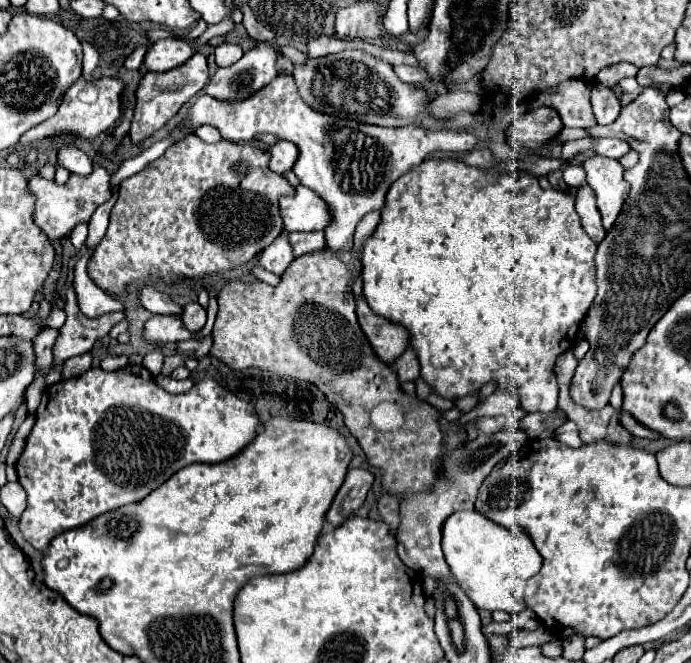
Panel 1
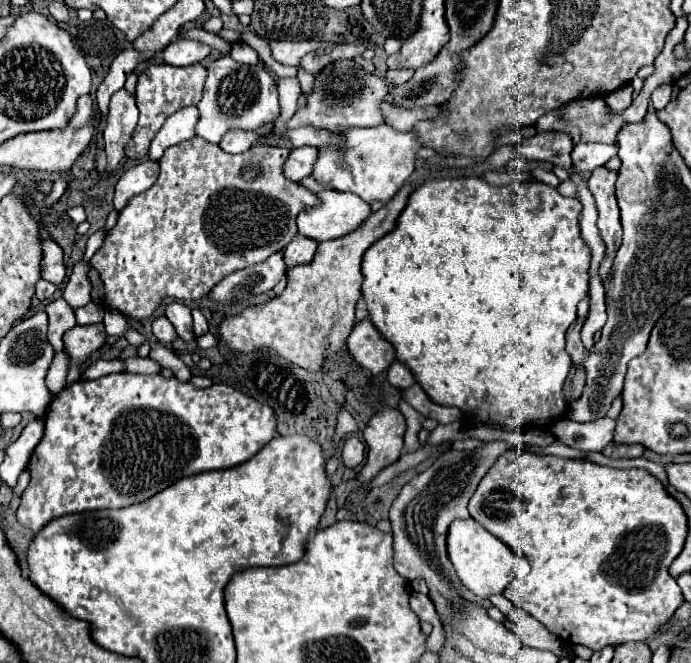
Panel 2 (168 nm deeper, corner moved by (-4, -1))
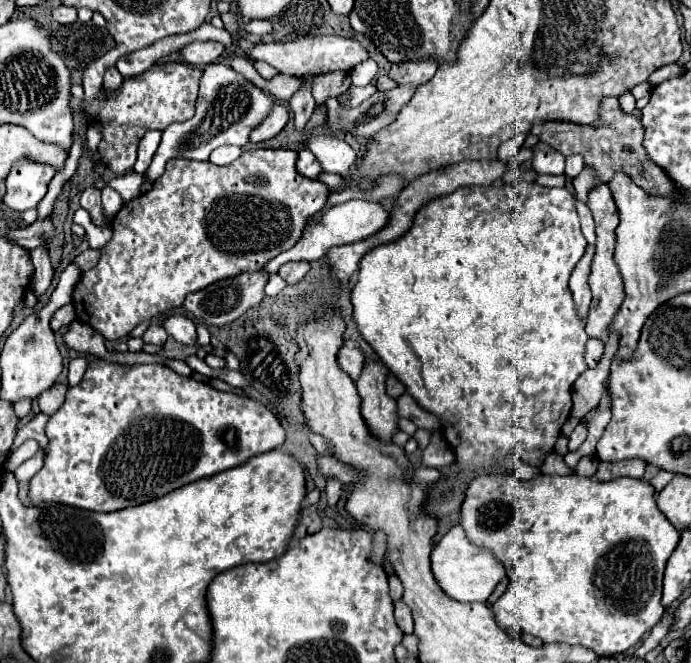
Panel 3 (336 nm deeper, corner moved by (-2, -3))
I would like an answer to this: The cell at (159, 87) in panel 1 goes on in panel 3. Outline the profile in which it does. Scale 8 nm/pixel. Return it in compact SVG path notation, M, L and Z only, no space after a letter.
M155 63L155 67L147 69L145 73L133 79L125 79L117 93L105 91L103 99L85 107L85 119L95 115L103 123L103 139L99 143L99 153L113 173L123 175L133 169L139 139L147 131L163 131L175 121L187 121L193 117L199 79L201 69L197 67L185 63Z

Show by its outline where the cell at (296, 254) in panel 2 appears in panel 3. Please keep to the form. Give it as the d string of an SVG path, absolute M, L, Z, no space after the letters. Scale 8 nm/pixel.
M289 261L279 267L279 275L287 281L287 285L293 285L293 283L299 283L309 269L311 269L311 263L307 261Z

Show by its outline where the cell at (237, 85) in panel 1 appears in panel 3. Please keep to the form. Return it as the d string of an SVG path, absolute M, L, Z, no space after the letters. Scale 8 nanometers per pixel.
M211 63L205 67L201 83L199 83L199 99L197 111L189 121L169 125L163 131L161 145L153 157L153 163L145 171L145 181L153 183L165 171L167 159L183 157L183 159L209 159L211 151L221 145L237 145L245 147L249 143L251 131L267 119L267 113L275 107L275 101L269 93L255 87L249 79L237 73L233 67L223 63Z

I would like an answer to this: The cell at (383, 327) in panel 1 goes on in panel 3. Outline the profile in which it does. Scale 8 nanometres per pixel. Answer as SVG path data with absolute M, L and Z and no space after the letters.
M345 341L343 347L339 349L337 361L339 361L339 367L353 381L357 381L359 375L361 375L361 371L363 371L363 367L365 367L365 353L361 351L361 347L355 341Z

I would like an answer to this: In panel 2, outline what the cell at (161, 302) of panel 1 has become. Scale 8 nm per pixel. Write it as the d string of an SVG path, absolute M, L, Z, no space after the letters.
M171 303L165 309L165 317L173 323L173 327L177 329L179 339L191 343L195 339L193 333L193 319L191 319L191 309L183 303Z

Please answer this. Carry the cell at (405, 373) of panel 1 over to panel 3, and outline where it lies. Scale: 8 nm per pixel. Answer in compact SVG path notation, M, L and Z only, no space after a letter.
M391 373L387 375L385 385L387 385L387 393L389 393L389 397L393 397L393 399L397 399L399 395L405 393L405 385L403 385L395 375L391 375Z

